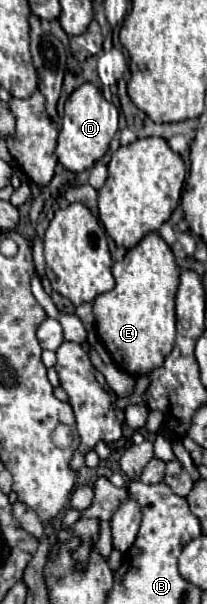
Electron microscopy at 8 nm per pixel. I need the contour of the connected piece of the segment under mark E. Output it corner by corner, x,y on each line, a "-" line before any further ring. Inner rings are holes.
148,233
122,261
114,263
116,287
94,299
96,333
114,365
132,377
148,375
164,363
176,339
174,297
180,283
180,267
172,249
158,233

